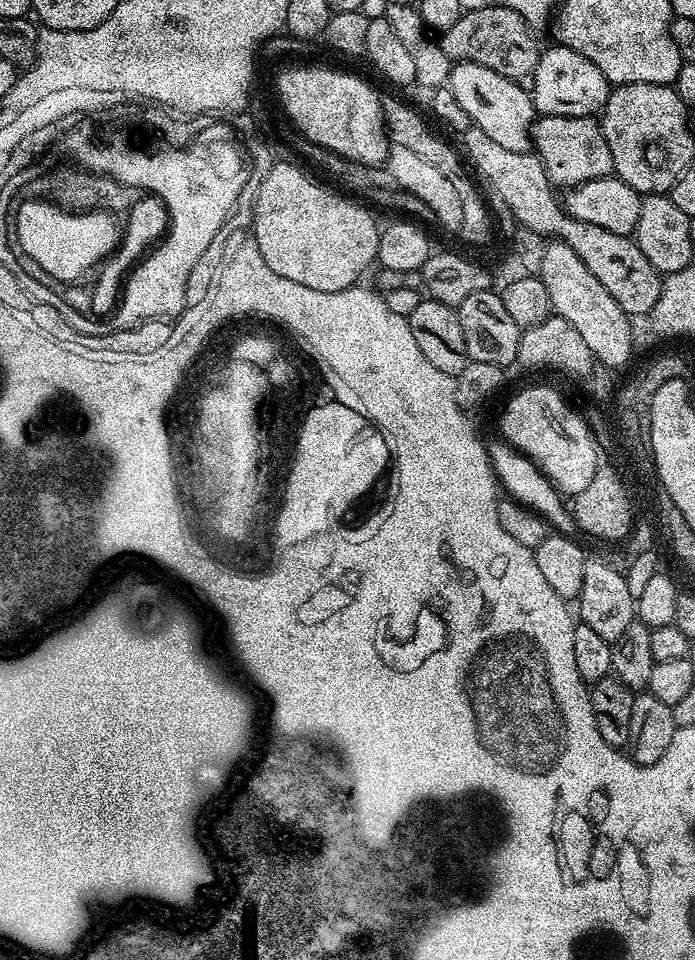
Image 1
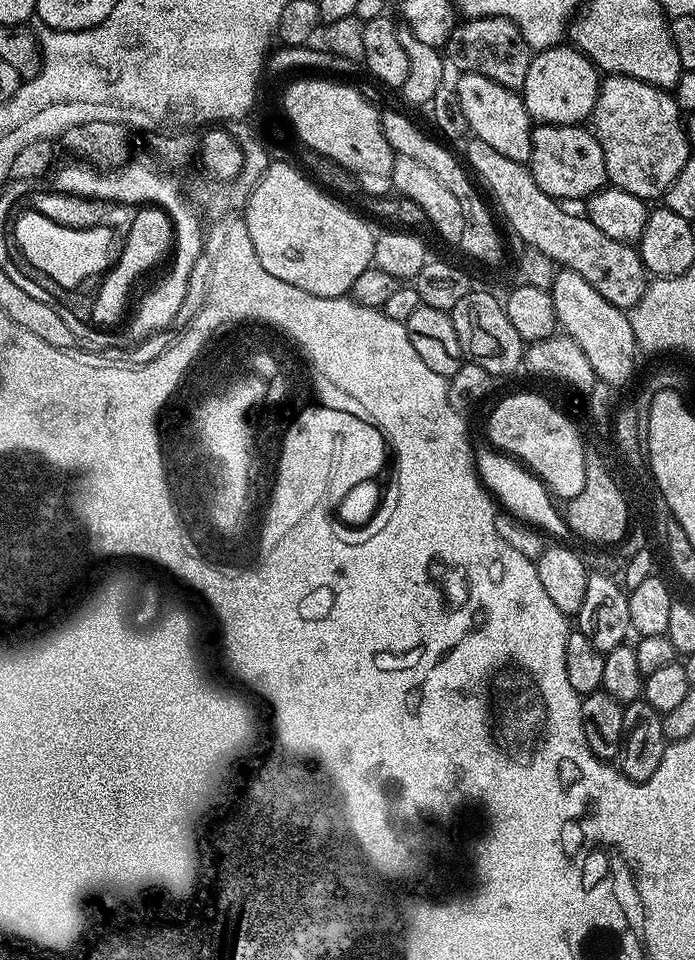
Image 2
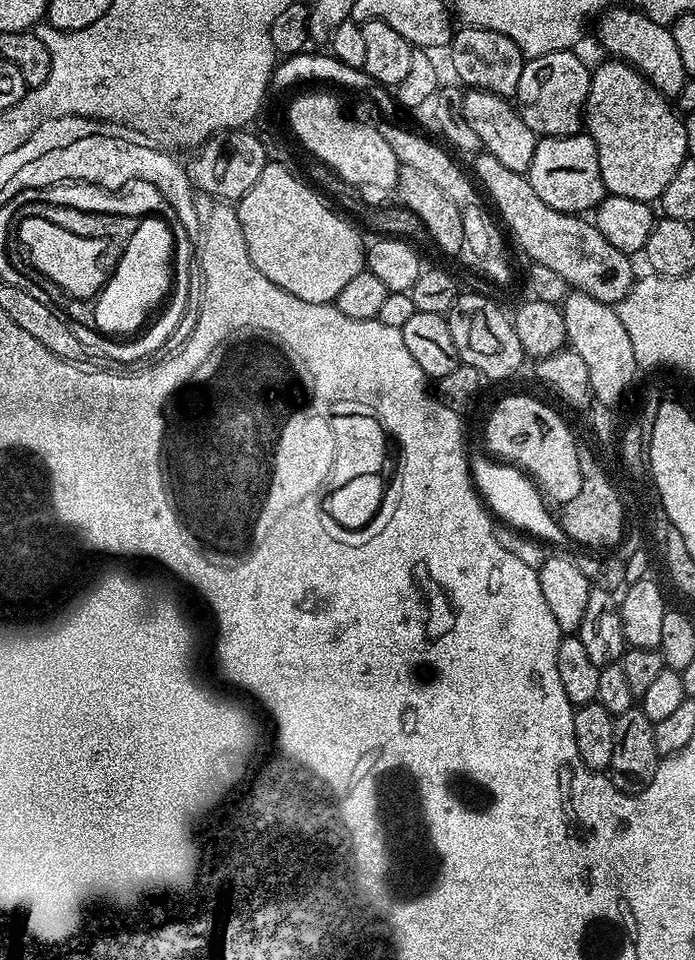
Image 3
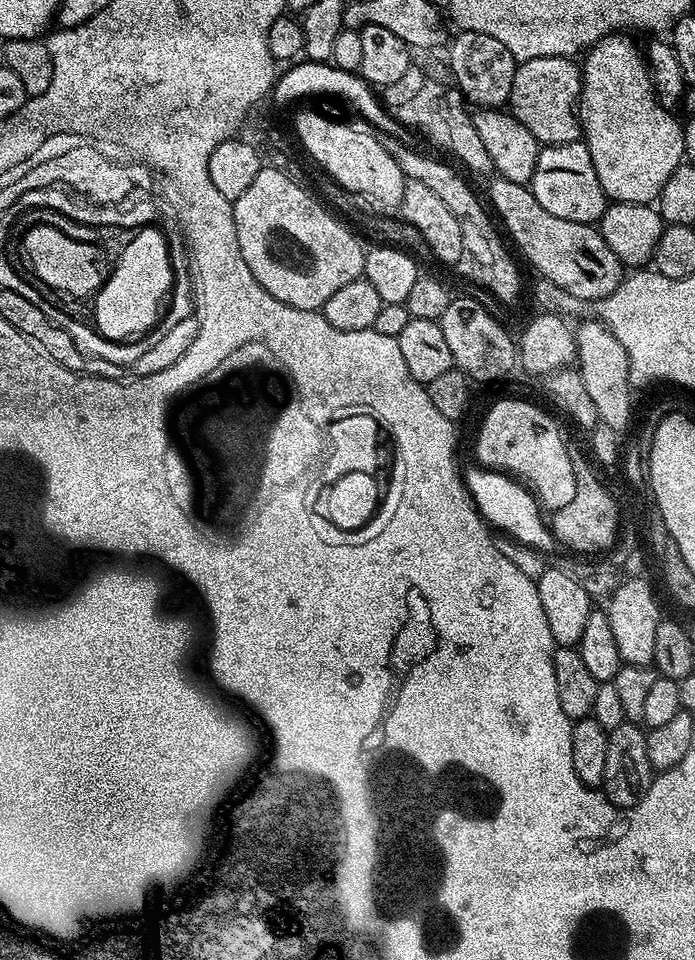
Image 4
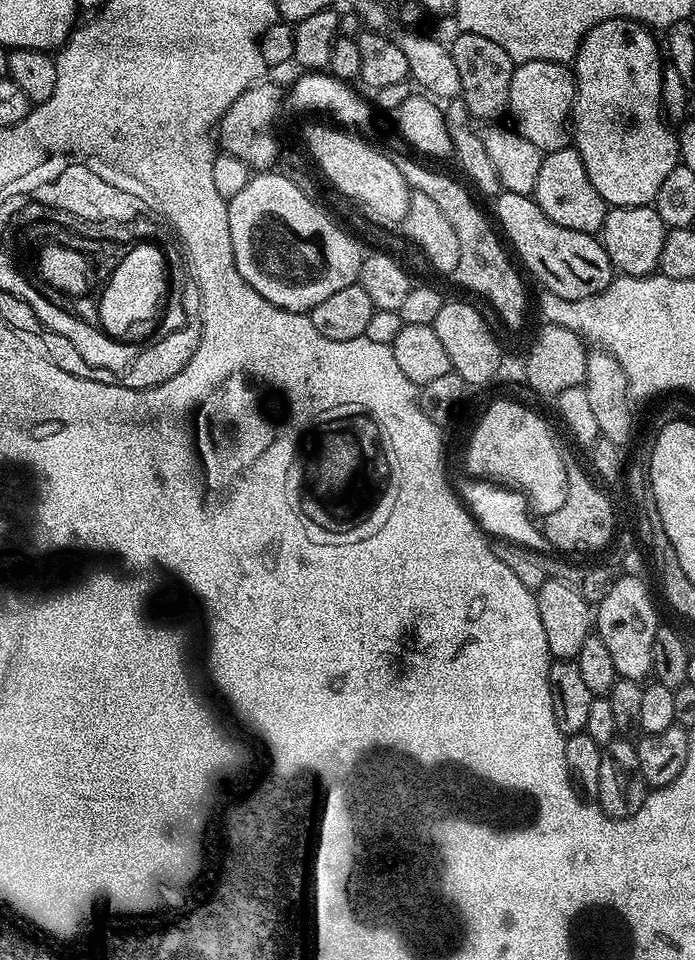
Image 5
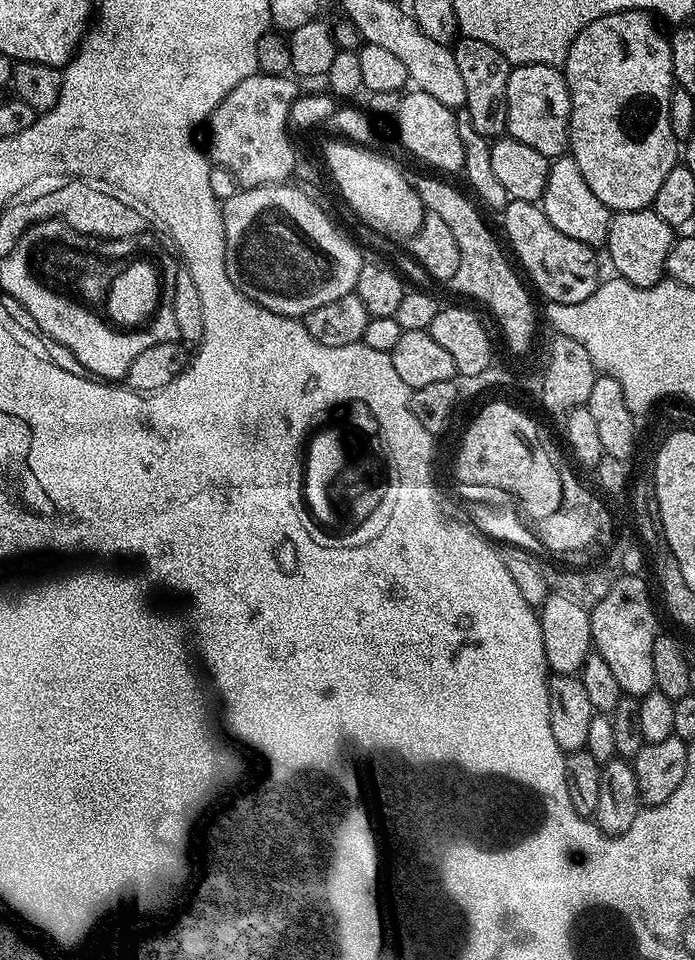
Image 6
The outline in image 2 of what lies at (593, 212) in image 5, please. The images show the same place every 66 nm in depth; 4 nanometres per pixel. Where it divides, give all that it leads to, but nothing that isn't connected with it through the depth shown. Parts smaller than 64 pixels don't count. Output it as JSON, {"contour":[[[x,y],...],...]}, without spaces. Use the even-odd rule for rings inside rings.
{"contour":[[[541,124],[532,129],[532,159],[534,182],[556,202],[587,201],[589,196],[608,184],[606,158],[591,127],[578,124]]]}

